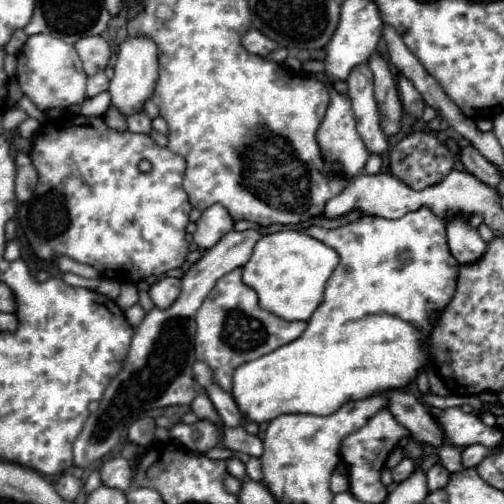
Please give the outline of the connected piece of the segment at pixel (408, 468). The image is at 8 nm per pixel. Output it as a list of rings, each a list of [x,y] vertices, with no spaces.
[[[405,457],[395,469],[393,469],[393,481],[395,483],[401,483],[401,481],[405,481],[413,471],[417,469],[417,465],[415,465],[415,461],[413,459],[409,459],[409,457]]]

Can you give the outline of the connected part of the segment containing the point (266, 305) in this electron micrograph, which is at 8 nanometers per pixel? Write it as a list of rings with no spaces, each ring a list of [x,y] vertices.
[[[289,229],[263,235],[257,241],[251,259],[243,267],[243,281],[257,291],[259,305],[265,311],[285,321],[309,321],[317,305],[323,301],[325,283],[337,265],[339,255],[335,249],[309,235]]]

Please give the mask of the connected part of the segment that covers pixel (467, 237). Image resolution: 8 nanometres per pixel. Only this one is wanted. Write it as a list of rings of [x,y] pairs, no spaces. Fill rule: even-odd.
[[[455,215],[453,219],[447,219],[445,225],[451,253],[461,265],[473,263],[485,253],[487,243],[479,237],[477,229],[471,225],[467,215]]]

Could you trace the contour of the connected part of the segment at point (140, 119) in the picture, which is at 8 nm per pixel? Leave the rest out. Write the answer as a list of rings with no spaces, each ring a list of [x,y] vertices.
[[[137,109],[127,117],[127,129],[133,133],[149,133],[151,131],[151,119],[143,109]]]

